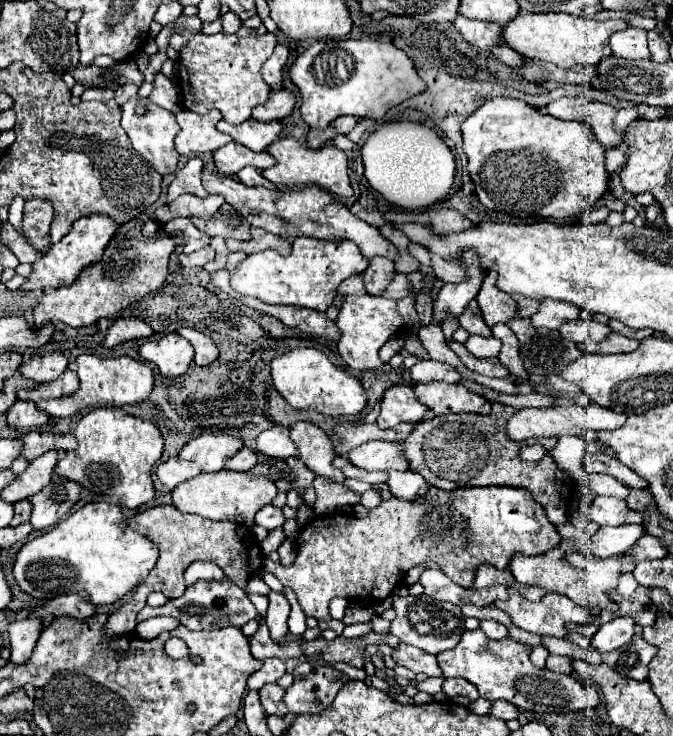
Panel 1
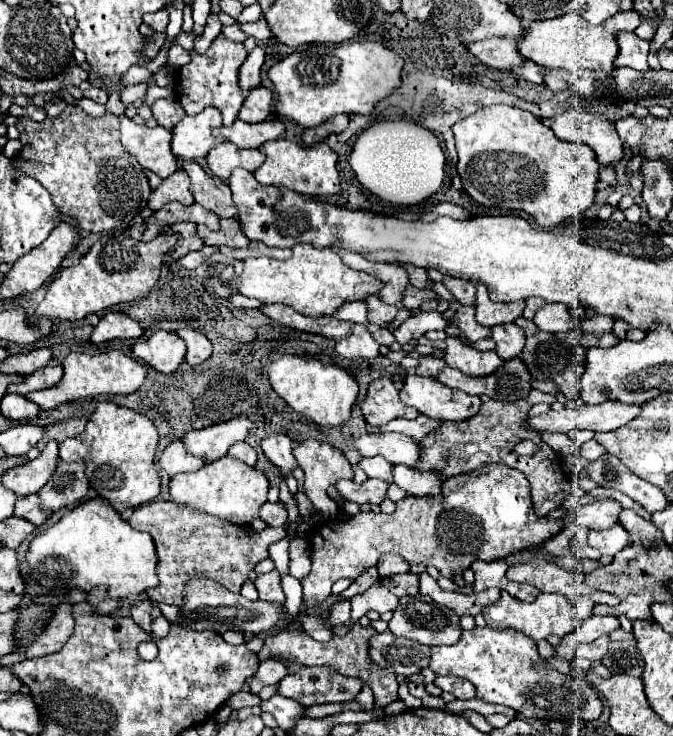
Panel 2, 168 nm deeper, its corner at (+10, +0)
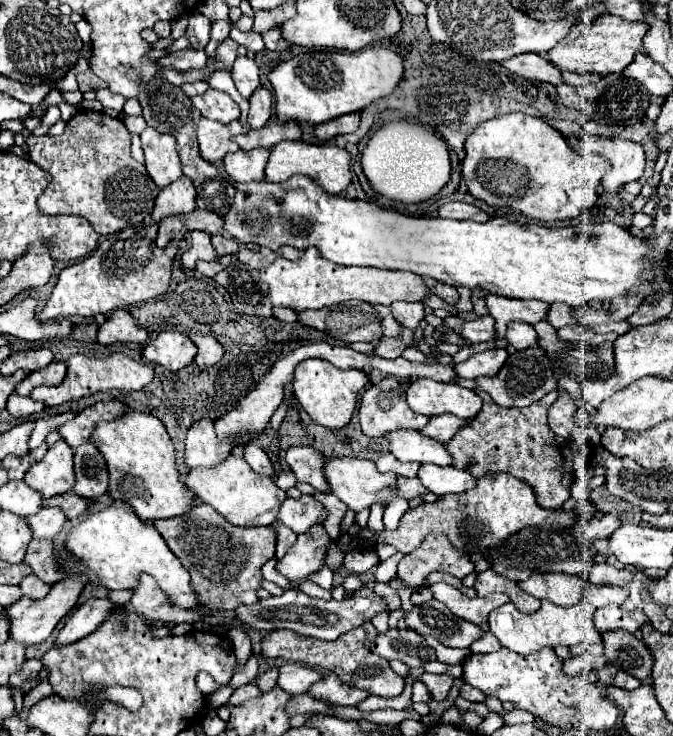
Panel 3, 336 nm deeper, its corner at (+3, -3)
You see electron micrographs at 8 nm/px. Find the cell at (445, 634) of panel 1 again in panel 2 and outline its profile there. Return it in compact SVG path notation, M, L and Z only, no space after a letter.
M422 594L400 598L400 602L394 610L394 616L388 622L388 628L390 628L390 632L394 632L394 636L404 636L408 640L416 640L426 646L454 644L454 642L458 642L458 638L462 634L458 614L454 614L448 608L442 608L440 604L430 600L430 596L422 596Z

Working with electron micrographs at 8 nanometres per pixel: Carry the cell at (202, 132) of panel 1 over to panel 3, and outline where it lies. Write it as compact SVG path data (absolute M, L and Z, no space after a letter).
M201 119L197 125L201 157L215 163L221 161L229 151L239 151L239 145L233 139L241 133L245 133L245 127L239 121L223 125L211 119Z

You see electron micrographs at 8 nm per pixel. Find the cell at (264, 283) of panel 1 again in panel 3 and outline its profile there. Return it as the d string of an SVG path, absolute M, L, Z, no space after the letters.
M309 247L299 261L275 259L269 267L261 269L261 281L269 285L269 297L277 307L291 307L293 311L321 309L349 299L367 301L373 305L391 305L393 301L423 301L429 295L425 281L413 273L389 271L375 267L343 267L319 257L315 247Z

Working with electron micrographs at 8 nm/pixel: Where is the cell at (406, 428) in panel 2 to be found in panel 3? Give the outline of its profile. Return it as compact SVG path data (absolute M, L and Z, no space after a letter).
M443 413L443 415L437 415L433 417L425 429L421 429L425 435L441 441L441 443L447 443L461 427L469 425L469 419L459 419L451 413Z

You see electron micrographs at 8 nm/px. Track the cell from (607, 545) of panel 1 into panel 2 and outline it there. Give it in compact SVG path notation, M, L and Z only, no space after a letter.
M618 522L610 530L590 530L588 532L588 544L606 556L616 556L620 550L628 546L628 542L630 542L630 532L622 528L622 524Z

